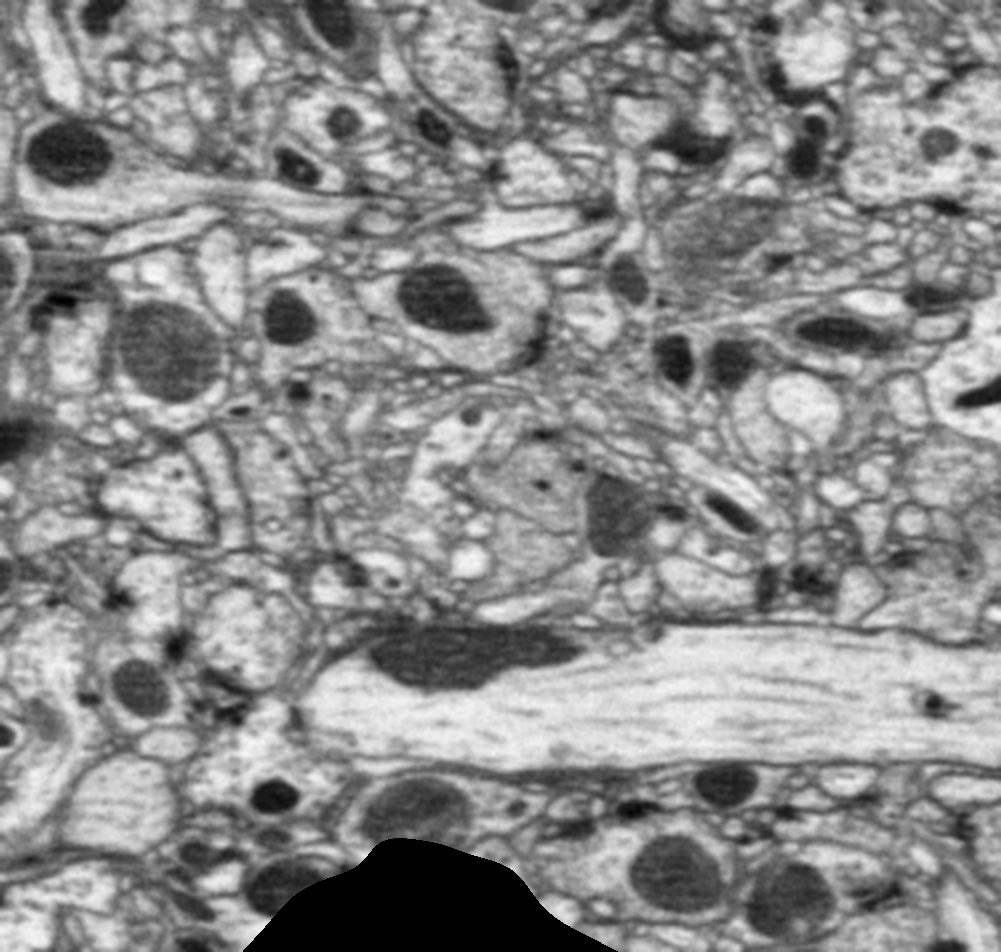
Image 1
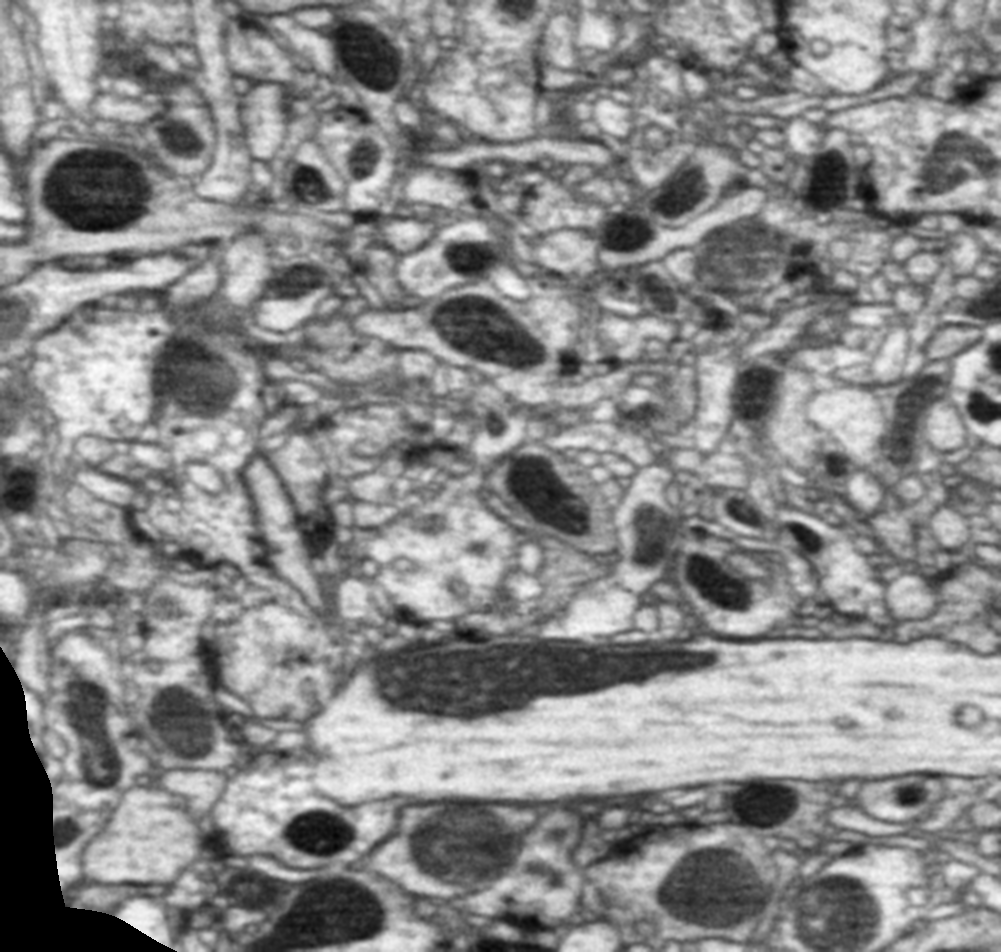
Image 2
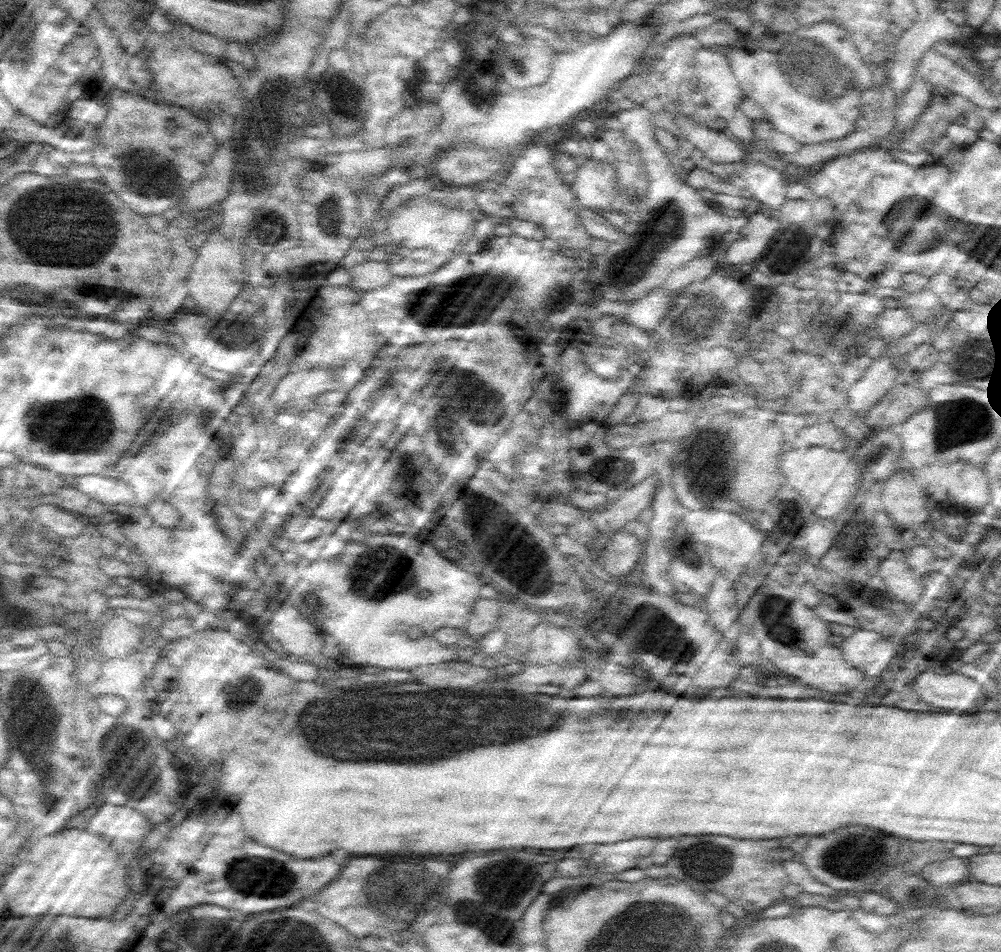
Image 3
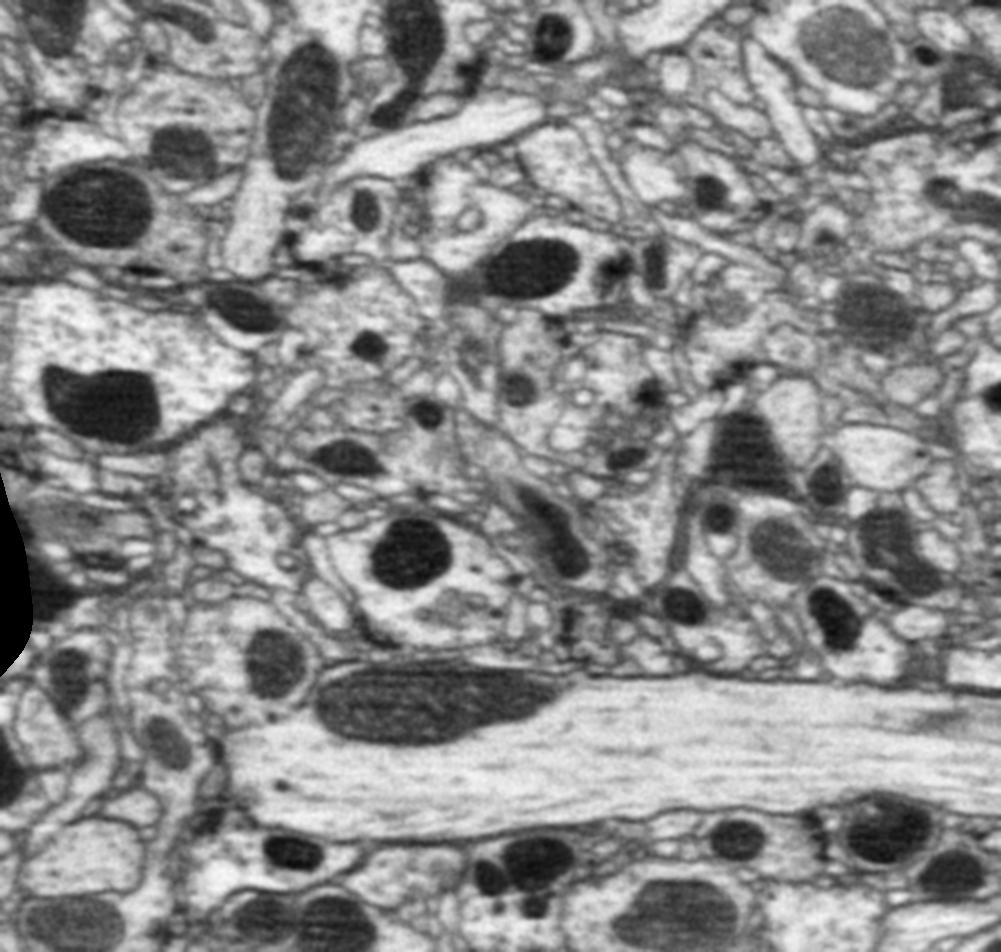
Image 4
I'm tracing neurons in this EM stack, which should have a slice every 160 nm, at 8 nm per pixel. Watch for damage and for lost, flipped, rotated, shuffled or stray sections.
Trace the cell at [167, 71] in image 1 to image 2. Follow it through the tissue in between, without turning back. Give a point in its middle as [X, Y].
[152, 104]

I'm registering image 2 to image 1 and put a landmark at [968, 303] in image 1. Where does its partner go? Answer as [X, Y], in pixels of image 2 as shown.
[1000, 314]

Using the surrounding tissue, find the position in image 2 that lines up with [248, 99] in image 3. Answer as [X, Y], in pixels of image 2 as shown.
[276, 60]

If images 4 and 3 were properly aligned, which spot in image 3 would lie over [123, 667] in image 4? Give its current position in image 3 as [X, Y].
[86, 689]

